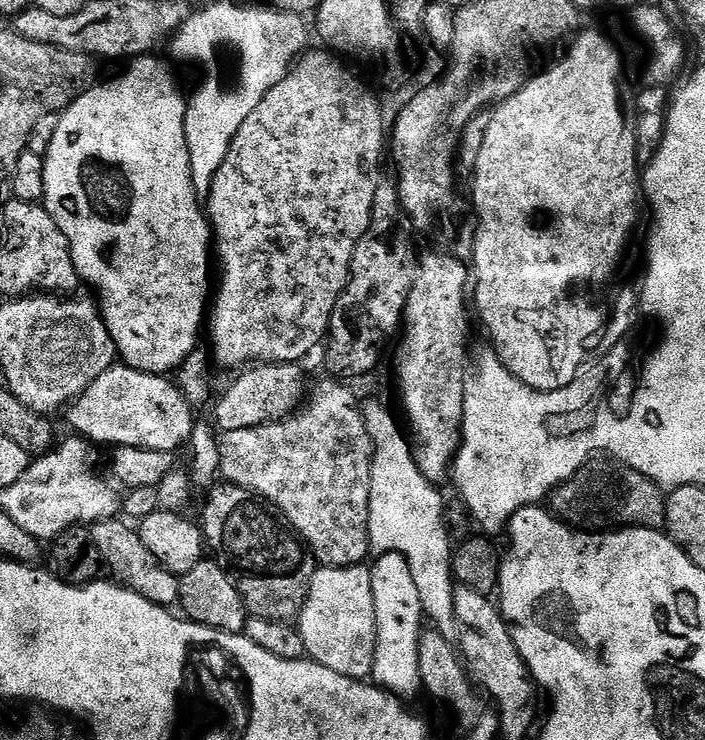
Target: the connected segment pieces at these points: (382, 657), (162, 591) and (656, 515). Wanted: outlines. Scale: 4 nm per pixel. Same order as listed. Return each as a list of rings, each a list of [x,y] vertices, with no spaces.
[[[382,552],[375,558],[377,560],[370,564],[370,586],[376,615],[376,653],[371,679],[387,691],[408,698],[411,692],[422,688],[418,654],[424,607],[418,598],[418,586],[414,586],[414,578],[410,575],[410,566],[406,566],[406,558],[397,552]]]
[[[116,519],[98,520],[91,525],[90,535],[96,546],[99,563],[108,567],[108,572],[112,575],[109,577],[120,587],[128,588],[134,594],[161,606],[175,605],[180,599],[180,577],[163,568],[154,554],[146,550],[139,531],[131,523]]]
[[[611,458],[589,459],[570,479],[552,489],[551,500],[551,511],[559,519],[592,530],[616,525],[659,529],[664,522],[665,497],[661,489],[638,470]]]

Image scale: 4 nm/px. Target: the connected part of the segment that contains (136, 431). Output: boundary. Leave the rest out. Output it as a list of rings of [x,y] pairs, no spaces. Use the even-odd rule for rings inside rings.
[[[105,367],[104,372],[90,382],[88,389],[67,405],[71,431],[96,446],[112,444],[171,453],[175,453],[176,448],[183,449],[190,435],[190,405],[179,387],[173,381],[171,384],[167,375],[119,367]]]

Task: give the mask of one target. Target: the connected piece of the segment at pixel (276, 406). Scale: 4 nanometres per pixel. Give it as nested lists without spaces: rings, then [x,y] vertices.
[[[256,362],[237,371],[240,373],[212,400],[212,416],[217,424],[215,427],[227,434],[247,428],[256,430],[261,427],[259,424],[280,420],[284,415],[285,419],[305,395],[304,372],[298,365],[296,362]]]

